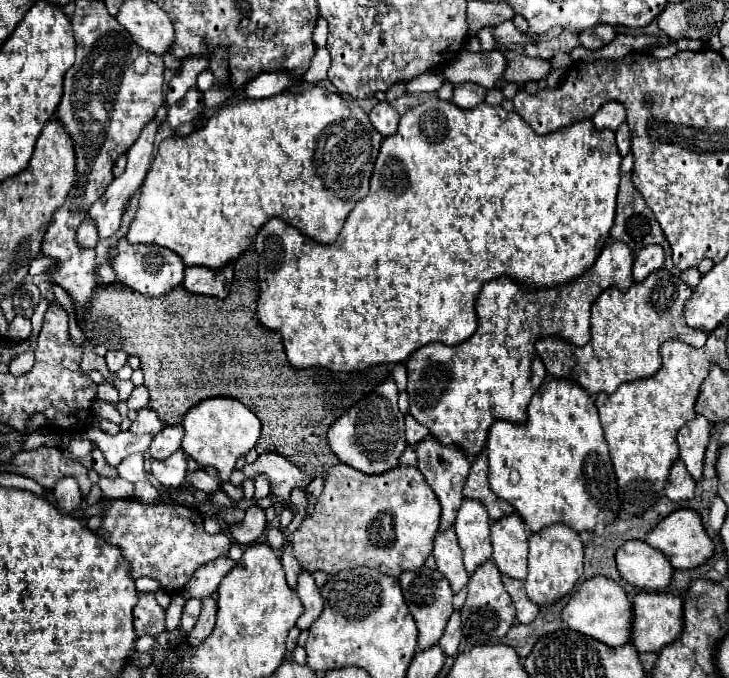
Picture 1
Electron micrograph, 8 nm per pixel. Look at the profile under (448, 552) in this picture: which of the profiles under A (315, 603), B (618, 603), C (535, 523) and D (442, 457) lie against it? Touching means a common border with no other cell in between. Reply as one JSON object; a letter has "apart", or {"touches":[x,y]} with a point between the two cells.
{"A":"apart","B":"apart","C":"apart","D":{"touches":[445,529]}}

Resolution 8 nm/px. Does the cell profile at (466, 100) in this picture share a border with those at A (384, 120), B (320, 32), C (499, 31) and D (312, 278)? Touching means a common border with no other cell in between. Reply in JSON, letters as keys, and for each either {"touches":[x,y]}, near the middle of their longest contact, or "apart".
{"A":"apart","B":"apart","C":"apart","D":{"touches":[465,108]}}

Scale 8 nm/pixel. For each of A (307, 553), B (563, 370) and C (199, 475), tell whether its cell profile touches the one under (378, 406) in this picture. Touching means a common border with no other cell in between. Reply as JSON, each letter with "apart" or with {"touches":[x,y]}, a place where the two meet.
{"A":{"touches":[367,473]},"B":"apart","C":"apart"}

